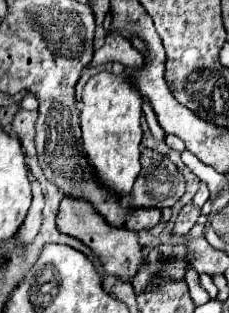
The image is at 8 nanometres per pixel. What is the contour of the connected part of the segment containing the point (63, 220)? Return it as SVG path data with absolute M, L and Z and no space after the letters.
M64 195L60 201L60 207L58 207L56 225L58 225L60 233L70 235L70 237L82 241L84 245L88 245L100 257L104 271L108 275L128 281L138 273L140 265L144 263L146 251L138 245L138 233L128 231L128 229L116 229L116 227L108 225L106 219L92 207L92 203L88 203L84 199L72 199L70 195Z

